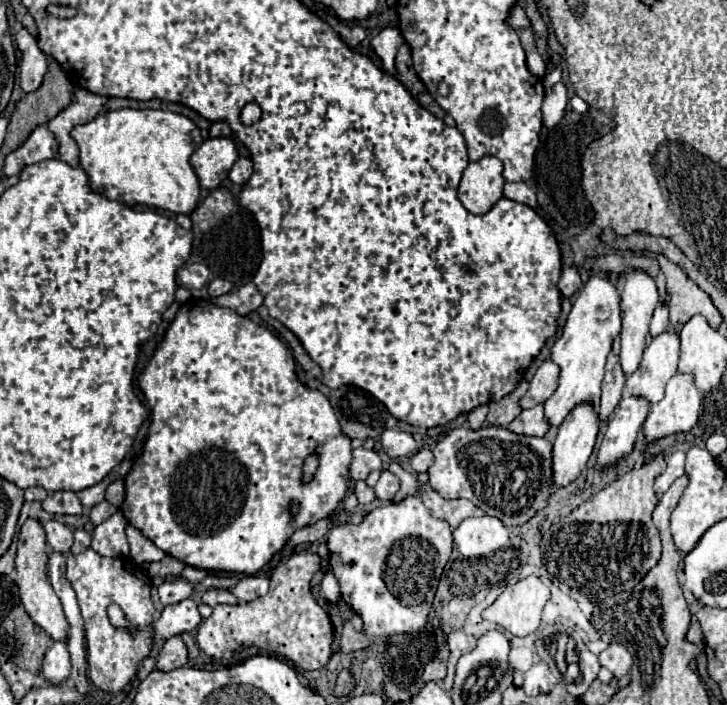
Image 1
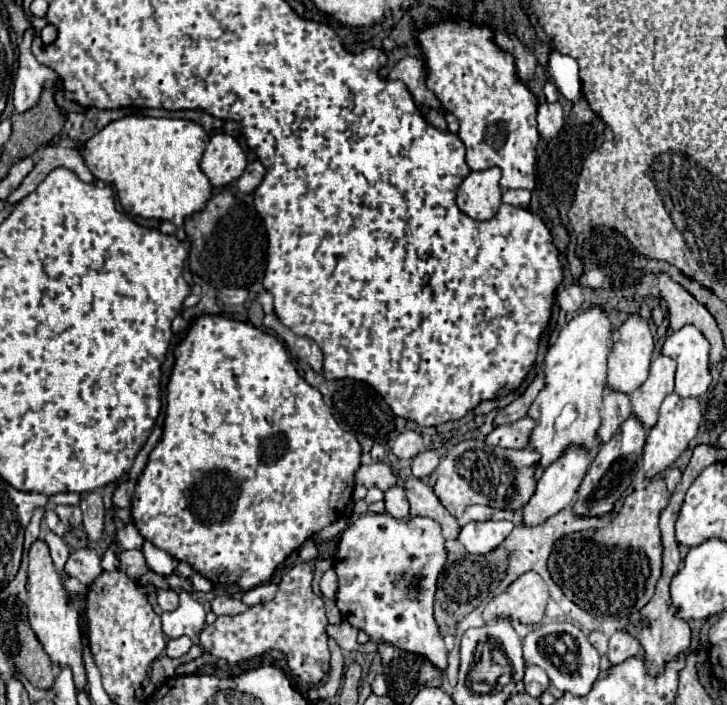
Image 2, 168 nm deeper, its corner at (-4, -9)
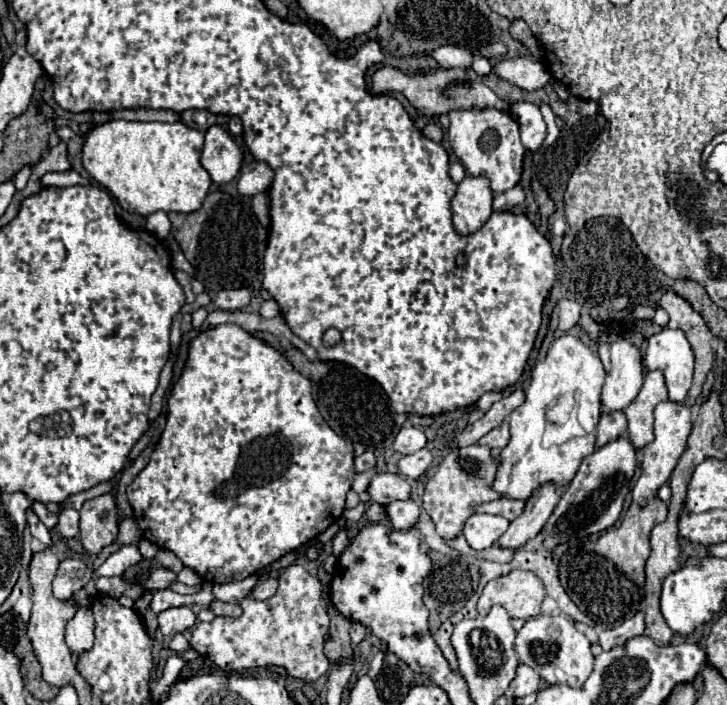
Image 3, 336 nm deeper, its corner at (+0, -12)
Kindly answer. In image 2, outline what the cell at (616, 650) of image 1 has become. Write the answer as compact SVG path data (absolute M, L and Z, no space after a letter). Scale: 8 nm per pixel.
M616 631L612 637L610 637L610 649L608 649L608 659L612 665L620 663L620 661L626 661L628 657L636 655L636 653L642 653L642 645L640 641L630 635L628 631Z

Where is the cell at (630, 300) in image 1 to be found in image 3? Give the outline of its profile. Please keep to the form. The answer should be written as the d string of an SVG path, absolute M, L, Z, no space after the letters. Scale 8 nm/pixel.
M628 338L616 342L604 342L598 346L598 356L606 370L606 382L602 390L602 410L624 410L640 392L644 382L642 354Z

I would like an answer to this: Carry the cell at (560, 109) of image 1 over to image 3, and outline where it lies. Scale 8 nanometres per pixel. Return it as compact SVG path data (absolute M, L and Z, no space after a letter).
M516 102L516 104L512 104L512 114L520 122L524 148L530 152L538 150L548 134L540 108L536 104L530 104L530 102Z

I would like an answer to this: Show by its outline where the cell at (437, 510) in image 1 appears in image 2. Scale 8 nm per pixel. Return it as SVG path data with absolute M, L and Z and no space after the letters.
M470 505L464 511L464 517L458 519L458 523L466 525L468 521L486 521L486 519L508 519L508 521L512 521L514 515L516 513L512 509L494 509L488 505Z

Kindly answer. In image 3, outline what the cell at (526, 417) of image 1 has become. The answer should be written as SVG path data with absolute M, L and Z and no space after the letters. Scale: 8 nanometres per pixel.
M504 422L504 424L500 424L498 428L494 428L492 432L488 432L486 436L482 436L482 438L478 440L478 444L488 446L488 448L492 448L492 450L496 450L496 448L500 448L500 450L502 450L502 448L508 444L508 440L510 440L508 422Z

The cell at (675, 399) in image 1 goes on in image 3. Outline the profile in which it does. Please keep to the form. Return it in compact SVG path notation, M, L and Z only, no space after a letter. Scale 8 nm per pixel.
M662 402L656 406L654 410L654 418L656 418L656 424L654 424L654 440L650 444L646 444L642 448L642 476L638 478L634 490L632 490L632 496L634 496L634 502L638 502L640 506L644 506L646 502L650 502L658 488L662 484L666 484L666 480L670 478L678 458L682 456L682 452L686 450L686 440L688 440L688 434L692 430L692 422L690 422L690 406L688 404L678 404L678 402Z

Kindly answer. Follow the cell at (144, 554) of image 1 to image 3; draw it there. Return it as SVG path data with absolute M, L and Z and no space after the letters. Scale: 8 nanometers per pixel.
M170 608L160 614L158 628L164 636L172 636L178 632L186 632L196 624L196 614L192 608Z

